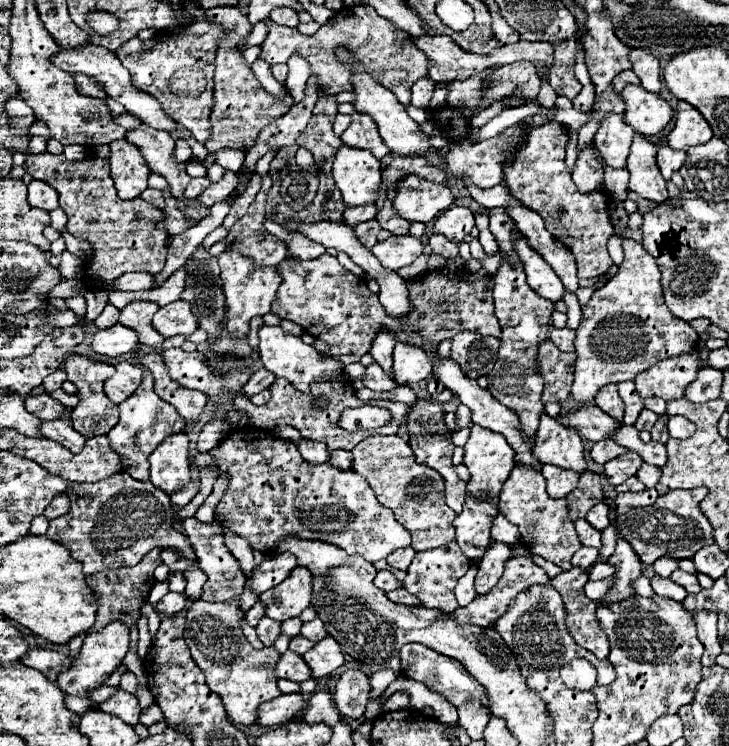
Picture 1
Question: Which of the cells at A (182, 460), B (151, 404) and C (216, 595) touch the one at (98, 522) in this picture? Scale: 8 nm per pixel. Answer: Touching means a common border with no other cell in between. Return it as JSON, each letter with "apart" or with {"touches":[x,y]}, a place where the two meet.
{"A":{"touches":[159,487]},"B":{"touches":[134,477]},"C":{"touches":[191,546]}}

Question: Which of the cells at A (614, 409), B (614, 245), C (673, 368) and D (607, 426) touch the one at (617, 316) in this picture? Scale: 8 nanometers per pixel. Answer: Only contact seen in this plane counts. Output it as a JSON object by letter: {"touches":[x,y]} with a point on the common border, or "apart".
{"A":{"touches":[604,385]},"B":{"touches":[623,253]},"C":{"touches":[664,359]},"D":{"touches":[586,402]}}

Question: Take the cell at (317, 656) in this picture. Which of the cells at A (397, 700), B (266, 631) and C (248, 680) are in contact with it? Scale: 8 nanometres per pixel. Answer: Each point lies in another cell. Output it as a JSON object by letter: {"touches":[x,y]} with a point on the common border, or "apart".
{"A":"apart","B":"apart","C":"apart"}

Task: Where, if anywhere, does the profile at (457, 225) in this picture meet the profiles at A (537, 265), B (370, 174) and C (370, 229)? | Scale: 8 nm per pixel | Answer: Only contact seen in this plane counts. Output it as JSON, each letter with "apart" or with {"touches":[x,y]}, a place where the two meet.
{"A":"apart","B":"apart","C":"apart"}

